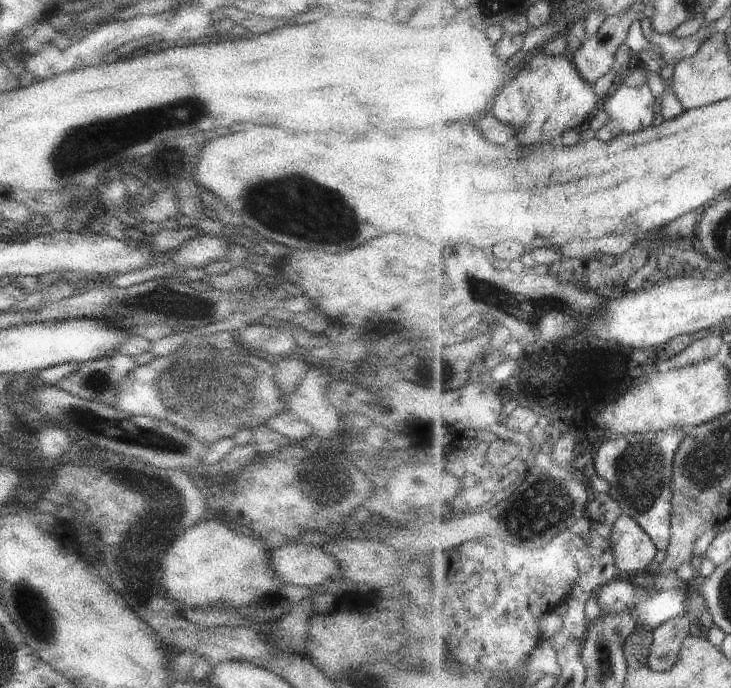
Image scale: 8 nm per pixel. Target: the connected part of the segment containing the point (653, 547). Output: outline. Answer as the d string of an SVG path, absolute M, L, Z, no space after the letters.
M623 515L615 522L611 533L611 544L618 570L628 578L635 574L646 574L655 569L653 558L659 552L658 546L634 518Z

